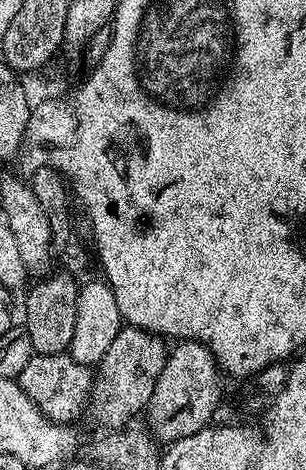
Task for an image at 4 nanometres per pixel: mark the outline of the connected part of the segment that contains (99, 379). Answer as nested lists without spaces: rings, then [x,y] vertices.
[[[132,326],[122,327],[119,334],[115,334],[115,342],[107,354],[103,354],[101,363],[96,365],[93,381],[93,395],[87,405],[88,415],[93,415],[109,430],[124,428],[130,423],[132,416],[142,415],[148,409],[149,399],[155,390],[155,382],[159,382],[159,374],[163,374],[167,344],[155,332],[148,332],[142,328]]]

